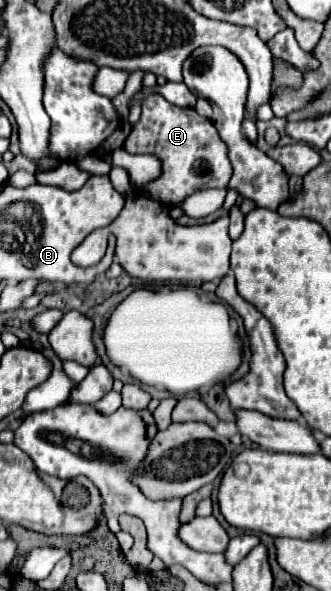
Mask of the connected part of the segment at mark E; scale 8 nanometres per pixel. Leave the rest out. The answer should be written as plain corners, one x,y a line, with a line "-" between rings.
150,95
142,103
142,115
132,125
130,135
124,141
124,151
132,155
154,155
162,163
162,173
152,183
144,185
140,193
152,201
164,205
180,205
186,197
200,189
222,189
230,179
232,167
226,157
226,145
218,137
218,131
210,119
200,117
194,109
182,109
160,95

